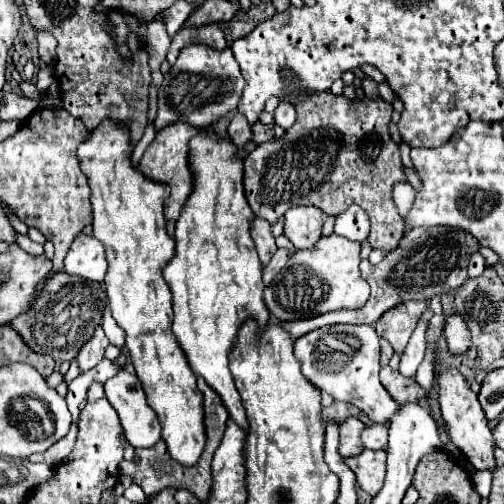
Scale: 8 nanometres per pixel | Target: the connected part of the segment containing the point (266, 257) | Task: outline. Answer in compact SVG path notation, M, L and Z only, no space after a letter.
M255 217L251 221L251 237L255 241L257 253L259 253L259 261L263 267L267 267L267 263L271 261L271 255L275 253L275 237L269 231L269 223L265 219Z

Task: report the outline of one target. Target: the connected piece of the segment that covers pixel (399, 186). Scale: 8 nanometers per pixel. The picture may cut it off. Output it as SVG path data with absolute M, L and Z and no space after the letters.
M407 181L395 183L395 187L393 187L393 201L395 201L401 217L407 215L407 211L413 205L413 199L415 199L415 189L411 187L411 183L407 183Z

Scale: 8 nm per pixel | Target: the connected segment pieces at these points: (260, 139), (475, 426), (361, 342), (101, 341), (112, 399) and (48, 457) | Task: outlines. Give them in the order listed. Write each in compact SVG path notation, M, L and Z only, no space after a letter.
M255 123L251 129L253 129L253 143L255 143L255 145L267 143L267 141L271 141L271 139L275 137L275 135L273 135L273 127L269 127L269 125Z
M447 367L447 369L439 371L437 383L439 383L441 415L447 423L447 433L451 437L451 441L455 443L455 447L459 447L465 453L465 457L469 459L469 463L475 469L495 469L493 435L487 425L485 413L477 401L477 395L469 389L469 385L465 383L465 377L455 367Z
M335 325L315 329L295 341L295 357L299 359L301 371L309 379L309 383L313 383L319 391L329 393L335 401L345 401L359 407L375 423L389 423L391 415L399 409L399 405L391 399L391 395L379 381L379 335L371 325Z
M97 327L95 335L85 343L85 347L83 347L83 349L77 353L77 357L75 357L75 361L79 363L79 371L85 373L87 369L95 367L95 365L103 359L103 353L105 353L105 347L107 347L107 345L109 345L109 341L107 341L103 329Z
M119 371L105 385L105 397L119 413L127 441L137 447L153 447L161 439L161 425L155 411L147 407L143 387L135 373Z
M73 425L71 431L67 433L67 437L63 437L61 441L57 441L57 443L51 446L51 449L47 449L44 453L32 454L29 460L33 463L44 462L50 465L61 463L69 455L69 451L73 449L75 437L77 437L77 427Z

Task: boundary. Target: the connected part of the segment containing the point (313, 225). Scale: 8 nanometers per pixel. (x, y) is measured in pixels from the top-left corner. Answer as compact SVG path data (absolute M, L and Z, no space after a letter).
M297 205L285 213L285 235L295 249L311 249L321 237L327 215L311 205Z

